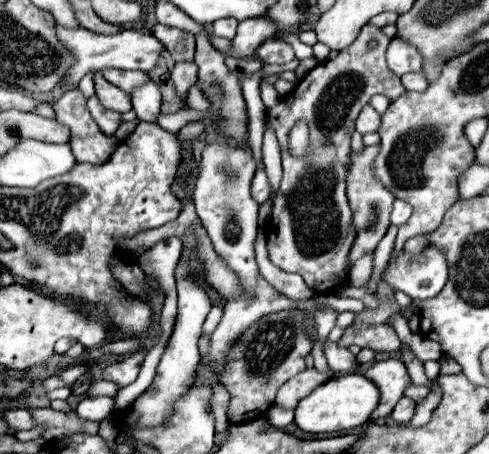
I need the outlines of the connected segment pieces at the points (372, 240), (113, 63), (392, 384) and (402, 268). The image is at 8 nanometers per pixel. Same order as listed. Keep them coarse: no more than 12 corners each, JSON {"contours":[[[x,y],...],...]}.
{"contours":[[[378,145],[350,155],[346,193],[356,239],[338,291],[350,269],[372,253],[390,227],[394,197],[370,175]],[[54,25],[74,63],[60,85],[106,67],[150,71],[164,45],[126,29],[96,35]],[[400,359],[378,361],[364,373],[380,391],[370,421],[392,413],[410,385]],[[430,247],[400,255],[390,283],[410,299],[432,299],[446,285],[444,255]]]}

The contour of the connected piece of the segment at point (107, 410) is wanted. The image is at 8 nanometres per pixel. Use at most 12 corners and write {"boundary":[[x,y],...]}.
{"boundary":[[86,397],[76,407],[83,420],[101,421],[111,413],[113,398]]}

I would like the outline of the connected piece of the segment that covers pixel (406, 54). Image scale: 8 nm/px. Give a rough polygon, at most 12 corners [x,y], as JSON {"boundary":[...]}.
{"boundary":[[400,39],[386,51],[396,75],[422,69],[420,53]]}

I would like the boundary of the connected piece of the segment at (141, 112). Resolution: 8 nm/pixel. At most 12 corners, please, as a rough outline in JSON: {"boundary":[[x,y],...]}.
{"boundary":[[150,81],[132,93],[138,119],[156,123],[162,97]]}

